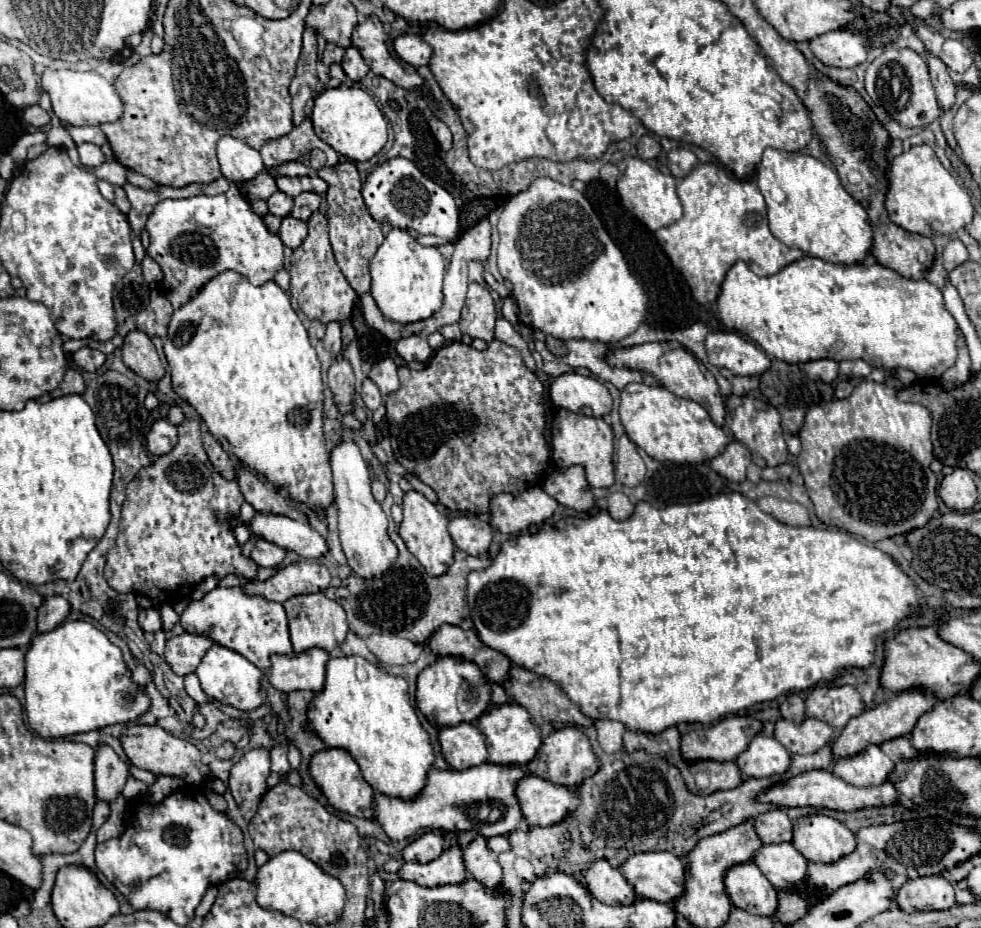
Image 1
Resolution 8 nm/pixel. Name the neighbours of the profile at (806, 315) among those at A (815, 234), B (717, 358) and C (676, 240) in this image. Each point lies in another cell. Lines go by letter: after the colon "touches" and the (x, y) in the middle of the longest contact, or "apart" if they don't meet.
A: touches (830, 262)
B: touches (751, 340)
C: touches (753, 272)

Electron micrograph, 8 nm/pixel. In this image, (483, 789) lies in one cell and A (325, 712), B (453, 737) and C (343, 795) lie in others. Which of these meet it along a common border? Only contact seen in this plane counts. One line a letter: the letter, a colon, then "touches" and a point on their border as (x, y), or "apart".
A: touches (411, 799)
B: touches (469, 767)
C: touches (373, 805)

